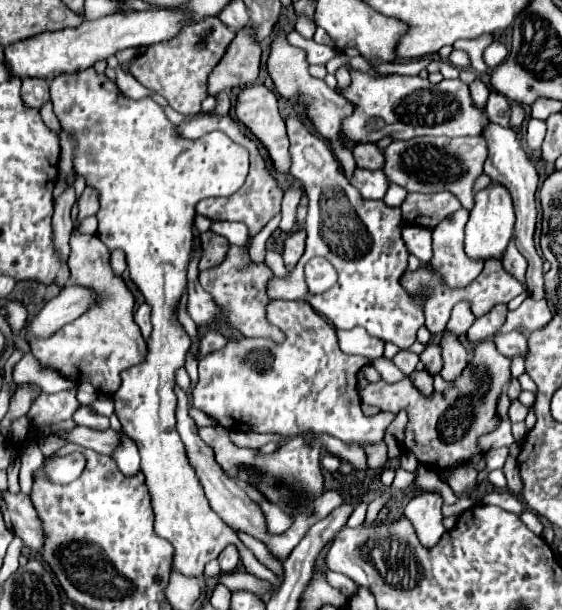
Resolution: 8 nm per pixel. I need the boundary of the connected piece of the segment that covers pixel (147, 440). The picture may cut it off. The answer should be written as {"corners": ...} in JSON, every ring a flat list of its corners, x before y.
{"corners":[[94,69,76,71,58,75,50,81,50,99,54,101,54,113,60,125,72,133,78,141,74,169,76,175,86,177,86,185,92,185,100,191,100,211,98,211,98,239,110,249,122,249,126,253,126,263,132,283,140,289,146,303,152,307,152,335,146,339,148,353,142,363,122,371,122,387,114,393,116,415,122,423,124,435,134,439,142,457,142,473,146,475,146,487,152,497,152,507,156,513,154,531,168,539,174,547,174,571,182,571,190,577,200,577,204,565,220,555,220,551,234,543,241,553,242,565,246,571,260,579,268,580,273,588,280,582,277,576,261,564,253,553,238,541,232,527,228,527,208,505,204,489,196,477,196,471,188,463,184,445,176,431,176,395,174,395,174,377,180,367,186,363,186,353,190,349,190,337,176,319,176,307,186,293,186,269,192,253,192,219,196,215,194,207,200,199,232,195,242,187,248,175,248,151,230,141,220,131,208,133,200,139,188,141,174,135,174,125,166,119,162,107,152,99,132,101,128,99,116,83,106,75,98,75]]}

